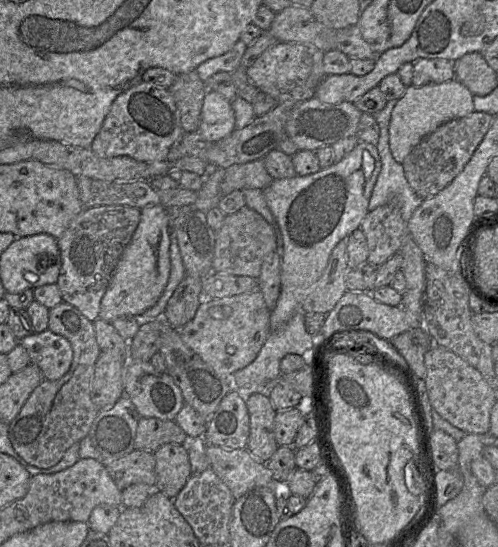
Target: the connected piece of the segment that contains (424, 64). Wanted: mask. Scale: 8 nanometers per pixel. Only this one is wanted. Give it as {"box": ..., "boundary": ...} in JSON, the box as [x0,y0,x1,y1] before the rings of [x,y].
{"box":[412,59,455,86],"boundary":[[[417,59],[413,62],[412,86],[441,84],[455,79],[453,62],[446,59]]]}

